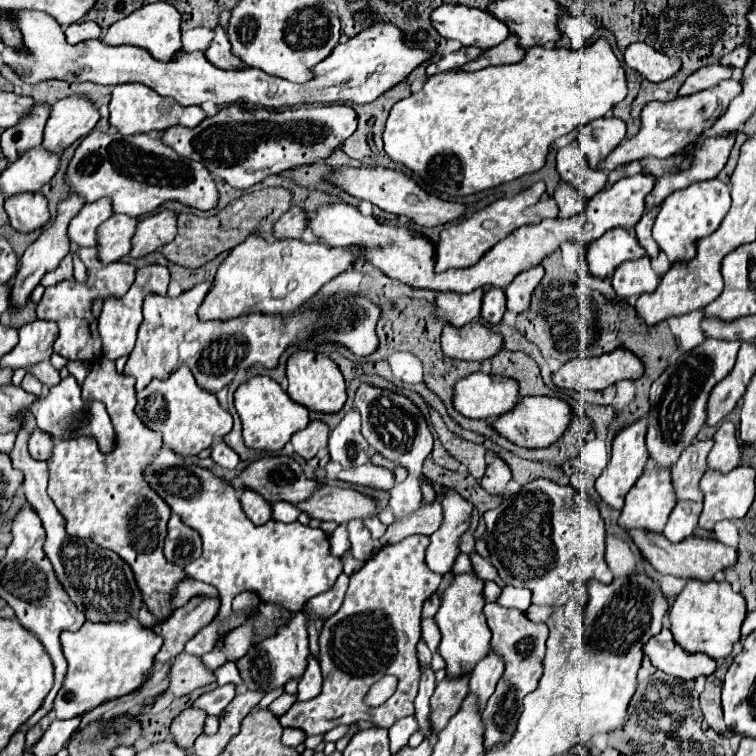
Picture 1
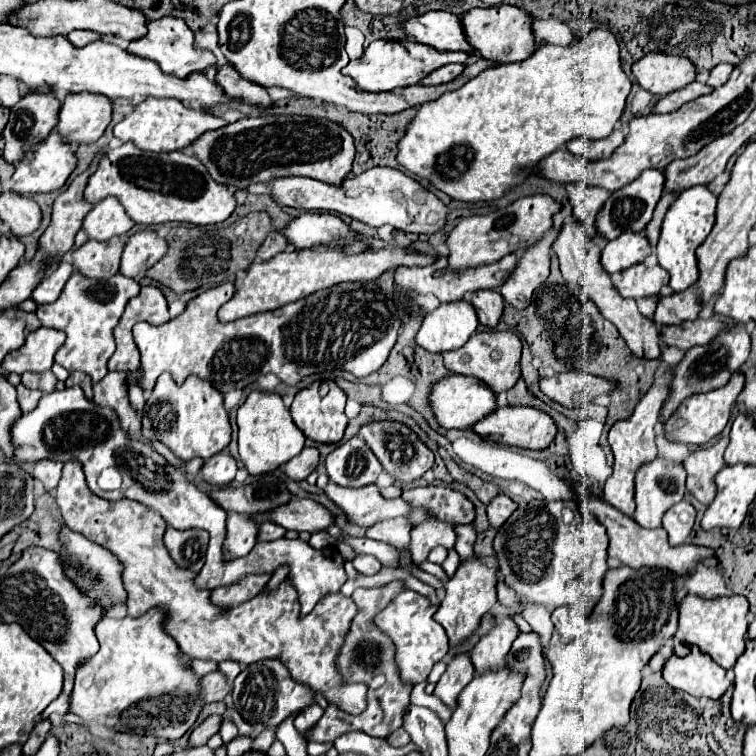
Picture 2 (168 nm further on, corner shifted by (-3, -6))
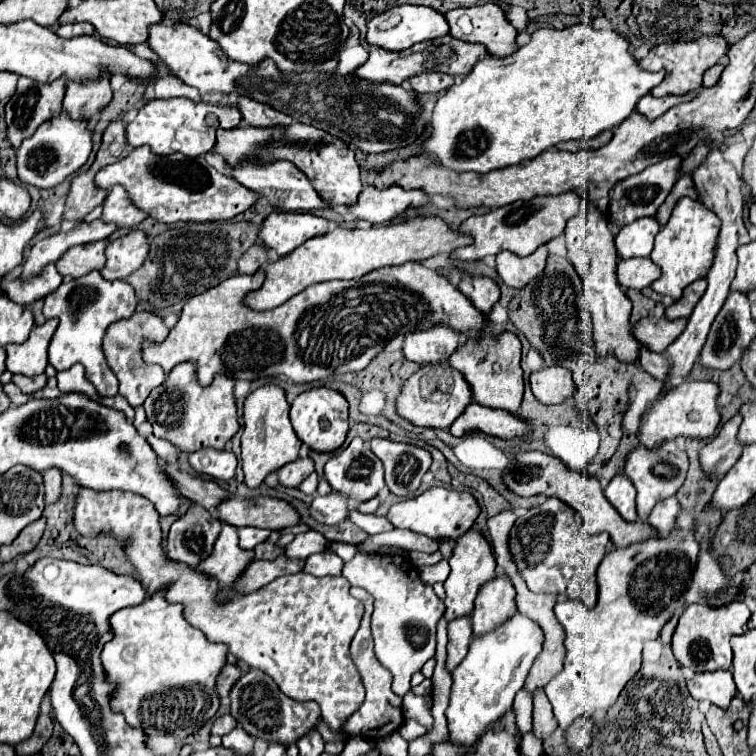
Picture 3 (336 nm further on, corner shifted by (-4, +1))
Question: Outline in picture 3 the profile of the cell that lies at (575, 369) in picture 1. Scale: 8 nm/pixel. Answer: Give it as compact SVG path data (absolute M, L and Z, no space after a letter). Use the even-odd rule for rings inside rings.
M546 367L532 373L530 387L534 397L544 405L564 403L576 391L576 385L572 385L572 373L564 367Z

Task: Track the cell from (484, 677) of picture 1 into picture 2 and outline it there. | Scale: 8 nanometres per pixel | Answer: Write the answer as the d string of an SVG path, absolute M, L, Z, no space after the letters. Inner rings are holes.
M495 616L493 630L485 634L471 650L471 662L475 666L475 674L481 676L489 670L501 670L505 666L505 658L517 634L519 634L519 628L513 624L509 616L505 618Z

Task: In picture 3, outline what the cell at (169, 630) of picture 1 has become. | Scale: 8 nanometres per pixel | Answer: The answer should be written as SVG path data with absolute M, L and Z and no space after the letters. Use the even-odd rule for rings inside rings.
M280 555L272 561L254 561L248 565L246 573L242 573L240 581L236 583L236 589L240 589L242 593L252 593L282 575L300 573L302 569L304 569L302 559L288 559L286 555Z

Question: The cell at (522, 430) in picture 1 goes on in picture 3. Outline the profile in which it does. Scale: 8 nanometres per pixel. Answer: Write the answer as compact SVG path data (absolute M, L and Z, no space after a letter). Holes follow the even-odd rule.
M470 403L464 413L450 425L450 433L454 437L462 437L466 433L480 431L484 435L494 435L500 439L512 439L526 435L530 431L530 423L520 417L512 417L502 409L488 409L476 403Z

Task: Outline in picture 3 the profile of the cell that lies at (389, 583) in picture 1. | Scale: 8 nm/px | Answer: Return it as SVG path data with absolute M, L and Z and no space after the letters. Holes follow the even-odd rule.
M352 587L350 589L350 595L356 597L358 601L364 603L364 617L362 617L362 625L358 629L358 633L354 635L352 639L352 645L350 645L350 653L352 653L352 659L354 659L354 665L356 669L360 671L360 677L364 681L364 687L366 687L366 701L364 705L344 723L344 731L348 735L360 735L360 737L366 737L366 739L380 739L380 737L386 737L386 735L392 735L404 721L402 717L402 699L396 697L390 689L392 685L392 675L388 673L388 669L384 669L380 665L380 661L376 659L374 655L374 645L372 645L372 635L370 635L370 615L372 615L372 595L360 587Z

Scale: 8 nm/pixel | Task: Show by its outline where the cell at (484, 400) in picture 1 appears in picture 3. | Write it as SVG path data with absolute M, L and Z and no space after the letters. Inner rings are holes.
M448 361L428 363L420 367L412 377L402 383L400 395L396 397L396 413L416 427L432 427L432 429L448 429L452 421L464 411L464 405L472 403L472 391L468 383L456 369L450 367Z

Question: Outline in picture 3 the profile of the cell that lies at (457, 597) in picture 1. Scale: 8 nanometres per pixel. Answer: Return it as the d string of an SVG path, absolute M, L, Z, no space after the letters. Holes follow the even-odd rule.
M468 529L462 537L456 539L452 557L448 559L450 563L450 575L444 581L444 589L446 589L446 597L444 597L444 605L446 605L446 619L452 621L456 617L464 617L472 613L472 603L476 599L476 593L480 589L482 583L490 581L492 577L496 577L494 569L496 569L496 561L490 549L490 543L484 539L484 535L480 531Z

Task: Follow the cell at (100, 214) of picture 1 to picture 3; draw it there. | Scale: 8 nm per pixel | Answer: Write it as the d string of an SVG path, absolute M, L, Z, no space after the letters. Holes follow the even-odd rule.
M122 185L112 187L102 205L104 205L102 221L112 221L112 223L116 223L120 227L138 225L148 217L148 213L144 213L142 209L138 209L130 201L130 197L128 197L128 193L126 193L126 189Z

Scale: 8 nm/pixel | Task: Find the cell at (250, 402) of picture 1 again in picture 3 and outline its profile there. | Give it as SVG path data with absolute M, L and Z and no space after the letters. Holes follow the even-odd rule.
M264 385L250 393L244 401L244 431L242 431L242 469L244 469L244 483L254 489L258 487L264 477L280 467L298 459L300 439L294 435L290 419L288 419L290 405L284 397L284 389L278 385Z

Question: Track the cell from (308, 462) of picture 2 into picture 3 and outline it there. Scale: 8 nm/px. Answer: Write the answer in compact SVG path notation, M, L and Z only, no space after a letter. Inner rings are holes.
M298 459L294 463L288 463L284 469L278 469L278 483L284 487L298 487L310 473L314 471L312 459Z

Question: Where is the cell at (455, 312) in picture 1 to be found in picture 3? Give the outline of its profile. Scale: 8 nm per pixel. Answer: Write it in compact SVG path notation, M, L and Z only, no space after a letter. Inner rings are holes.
M442 325L436 329L410 333L404 339L402 353L408 361L426 365L426 363L448 359L458 349L458 345L460 345L460 335L452 333L452 329Z

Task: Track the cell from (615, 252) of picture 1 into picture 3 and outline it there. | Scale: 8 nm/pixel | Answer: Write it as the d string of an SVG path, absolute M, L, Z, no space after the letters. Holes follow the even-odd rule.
M642 217L630 225L624 225L614 237L616 251L622 259L630 257L648 257L654 247L654 237L660 231L660 223L656 217Z

